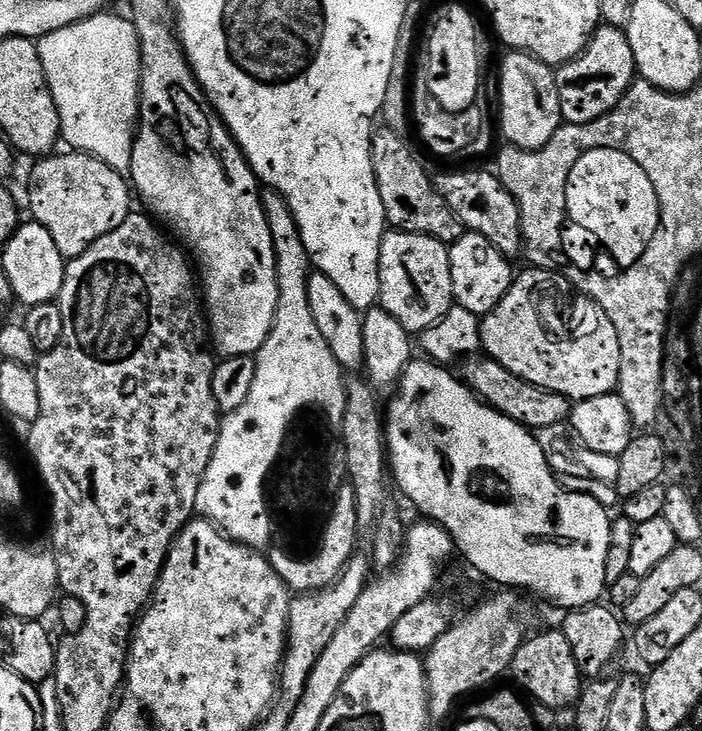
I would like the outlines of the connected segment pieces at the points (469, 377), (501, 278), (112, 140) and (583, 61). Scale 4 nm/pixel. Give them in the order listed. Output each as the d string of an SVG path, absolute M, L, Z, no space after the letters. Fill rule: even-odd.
M472 358L462 371L463 379L469 388L480 397L484 403L489 404L494 410L506 414L523 428L537 430L544 427L561 426L571 417L573 401L562 394L554 394L542 386L534 386L506 370L499 362L491 358Z
M465 231L462 238L458 238L449 247L450 254L450 282L452 283L452 299L458 307L464 307L479 318L486 317L502 298L510 290L514 279L512 272L513 261L509 257L502 255L498 249L482 234Z
M108 15L92 16L41 36L36 49L58 106L63 143L128 174L140 118L140 39L131 19Z
M601 23L584 53L568 64L559 65L555 74L560 119L563 123L589 124L610 114L610 110L614 110L618 102L622 102L626 90L638 76L634 50L630 50L627 31Z

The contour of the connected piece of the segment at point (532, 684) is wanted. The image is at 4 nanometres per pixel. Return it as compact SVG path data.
M563 630L529 635L518 654L514 654L510 676L521 684L519 687L529 697L533 696L531 699L535 703L544 704L553 710L571 709L580 696L582 687L580 667L578 662L574 662L574 650L570 650L570 642L566 642Z

